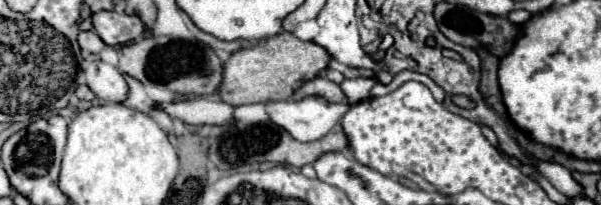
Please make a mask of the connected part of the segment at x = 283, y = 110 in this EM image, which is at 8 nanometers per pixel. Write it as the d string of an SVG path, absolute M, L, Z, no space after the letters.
M309 96L299 102L265 102L263 106L269 120L275 126L285 128L299 142L323 138L349 110L347 102L331 104L321 96Z

